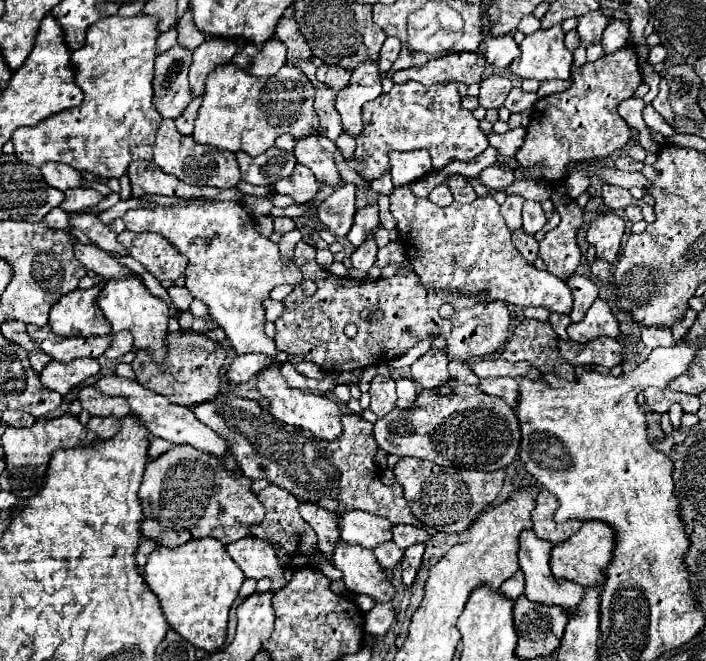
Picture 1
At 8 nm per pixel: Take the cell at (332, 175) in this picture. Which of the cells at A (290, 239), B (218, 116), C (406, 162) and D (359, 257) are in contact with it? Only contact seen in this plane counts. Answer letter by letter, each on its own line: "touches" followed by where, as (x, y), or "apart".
A: apart
B: touches (307, 135)
C: apart
D: apart

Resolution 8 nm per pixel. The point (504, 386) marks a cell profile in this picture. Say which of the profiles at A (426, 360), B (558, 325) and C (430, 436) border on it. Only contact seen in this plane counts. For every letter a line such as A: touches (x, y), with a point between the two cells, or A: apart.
A: apart
B: apart
C: touches (497, 396)

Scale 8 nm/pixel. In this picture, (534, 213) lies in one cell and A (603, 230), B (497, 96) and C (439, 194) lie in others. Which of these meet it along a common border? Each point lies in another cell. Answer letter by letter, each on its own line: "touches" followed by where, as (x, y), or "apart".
A: apart
B: apart
C: apart

